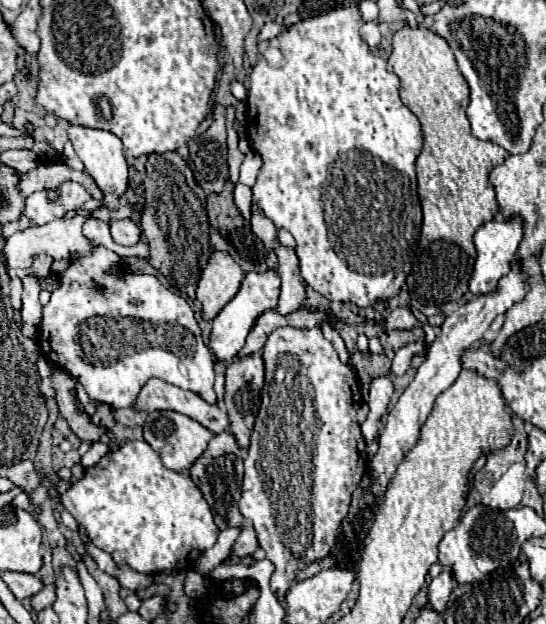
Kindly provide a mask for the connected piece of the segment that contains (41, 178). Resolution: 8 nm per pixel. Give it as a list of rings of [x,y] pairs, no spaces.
[[[40,163],[36,169],[20,179],[17,183],[17,189],[21,189],[21,195],[27,198],[35,191],[57,187],[59,183],[69,181],[69,179],[83,183],[97,201],[103,199],[103,193],[99,193],[99,189],[93,185],[91,177],[85,171],[73,171],[73,169],[65,167],[63,163]]]

